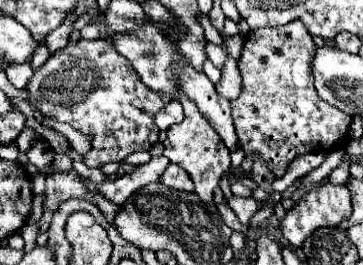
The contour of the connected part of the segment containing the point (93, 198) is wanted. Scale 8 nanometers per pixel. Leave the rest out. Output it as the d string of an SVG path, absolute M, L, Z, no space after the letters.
M69 170L69 172L51 172L47 176L47 182L45 182L45 204L43 204L43 216L39 220L39 230L41 232L47 232L49 224L51 224L51 218L55 214L55 210L65 202L65 200L71 200L71 198L81 198L81 200L89 200L91 204L99 206L103 216L107 218L107 222L111 222L111 218L115 218L115 214L119 214L121 210L121 204L111 204L107 202L107 198L103 198L99 192L91 192L87 190L83 178L75 172L75 170Z

